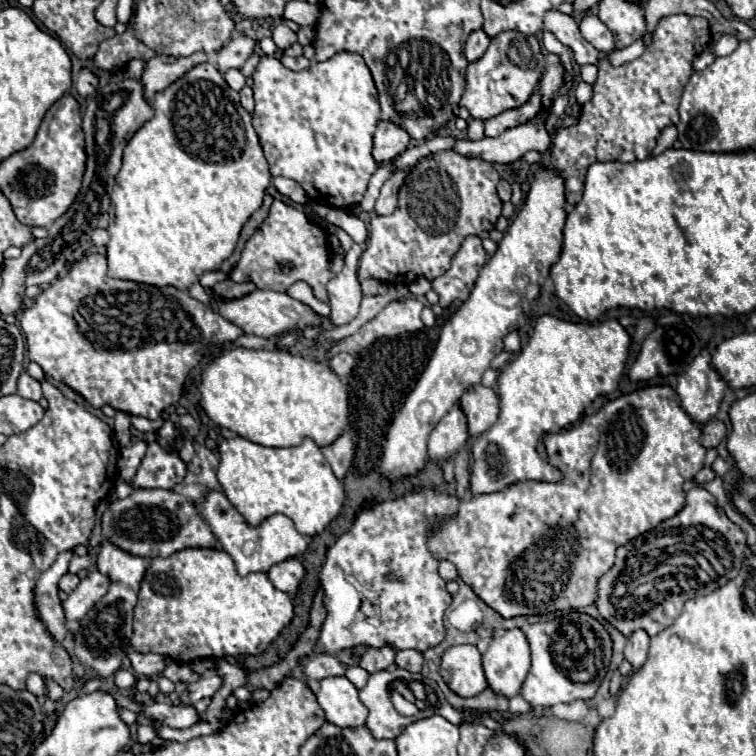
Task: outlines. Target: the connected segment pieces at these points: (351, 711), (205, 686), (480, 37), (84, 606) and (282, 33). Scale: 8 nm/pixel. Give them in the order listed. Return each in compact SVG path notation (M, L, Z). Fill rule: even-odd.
M346 676L320 680L316 698L326 712L326 720L340 728L356 728L366 722L368 708L358 700L358 690Z
M212 672L212 676L202 676L198 682L188 684L188 688L182 692L180 700L182 700L182 704L194 704L202 698L212 698L220 686L222 686L222 678L216 672Z
M480 28L480 30L474 30L470 36L468 36L468 42L466 42L466 58L468 62L474 62L476 58L480 58L480 54L484 54L484 50L488 48L490 44L490 38L486 36L486 32Z
M98 570L90 572L76 590L68 594L68 598L62 602L66 622L70 620L80 620L88 614L88 610L100 602L100 598L108 592L108 578L100 574Z
M278 24L278 26L272 30L272 40L276 42L278 50L284 50L284 48L288 48L290 44L296 42L296 34L294 34L286 24Z

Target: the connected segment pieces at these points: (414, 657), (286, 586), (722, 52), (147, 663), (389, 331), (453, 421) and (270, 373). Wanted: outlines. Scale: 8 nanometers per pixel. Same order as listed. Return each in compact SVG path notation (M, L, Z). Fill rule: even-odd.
M398 650L394 664L408 672L420 672L424 664L424 656L418 650Z
M286 558L268 570L268 578L272 580L272 584L288 594L294 594L298 590L302 576L304 576L304 566L300 558Z
M722 36L722 38L718 38L718 42L714 44L712 52L714 52L714 56L728 56L728 54L732 54L732 52L736 50L736 46L738 46L738 40L736 40L736 38L732 38L732 36Z
M134 650L128 652L128 658L132 660L132 666L138 674L144 676L154 676L154 674L162 674L162 670L170 664L170 658L160 656L160 654L138 654Z
M418 298L394 300L394 302L386 304L386 308L376 318L366 322L354 336L338 340L326 352L326 356L332 358L340 352L358 354L360 350L368 348L378 338L384 338L384 336L394 338L394 336L404 334L404 332L418 332L424 328L424 324L420 320L422 308L424 308L424 304Z
M456 402L454 408L434 426L430 440L428 440L428 458L430 460L444 460L452 458L468 440L468 426L466 416Z
M230 348L210 360L202 370L200 406L204 414L218 426L224 426L238 436L272 448L286 448L302 444L304 436L312 438L318 446L334 442L348 424L348 388L330 370L328 364L306 360L304 356L290 354L288 350L250 350Z

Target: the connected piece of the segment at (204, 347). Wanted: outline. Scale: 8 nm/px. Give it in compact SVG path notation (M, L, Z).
M88 254L88 256L84 256L80 262L76 262L70 268L70 272L64 278L56 280L54 284L50 284L48 290L42 290L42 294L34 300L34 304L22 312L20 324L22 324L22 330L24 330L26 340L28 340L28 358L34 360L36 364L40 364L42 370L48 376L52 376L54 380L64 380L68 386L72 386L76 392L80 392L96 408L102 408L104 404L110 404L116 410L122 410L122 412L134 414L134 416L144 416L148 420L156 420L168 406L178 402L178 390L182 390L182 384L186 380L186 372L190 372L206 354L212 354L212 352L220 350L222 344L234 342L242 334L242 330L238 326L234 326L232 322L228 322L226 318L216 314L210 306L194 300L188 294L188 290L178 290L174 286L156 288L156 286L138 284L138 282L130 282L130 280L110 278L106 274L106 258L104 258L104 254L96 254L96 256Z

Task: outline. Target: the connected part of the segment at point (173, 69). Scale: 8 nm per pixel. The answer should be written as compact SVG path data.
M196 52L188 58L164 58L164 56L154 56L146 60L146 68L140 76L140 82L144 86L144 98L152 100L156 92L168 88L172 82L176 82L180 76L184 76L190 68L196 64L206 62L204 52Z

